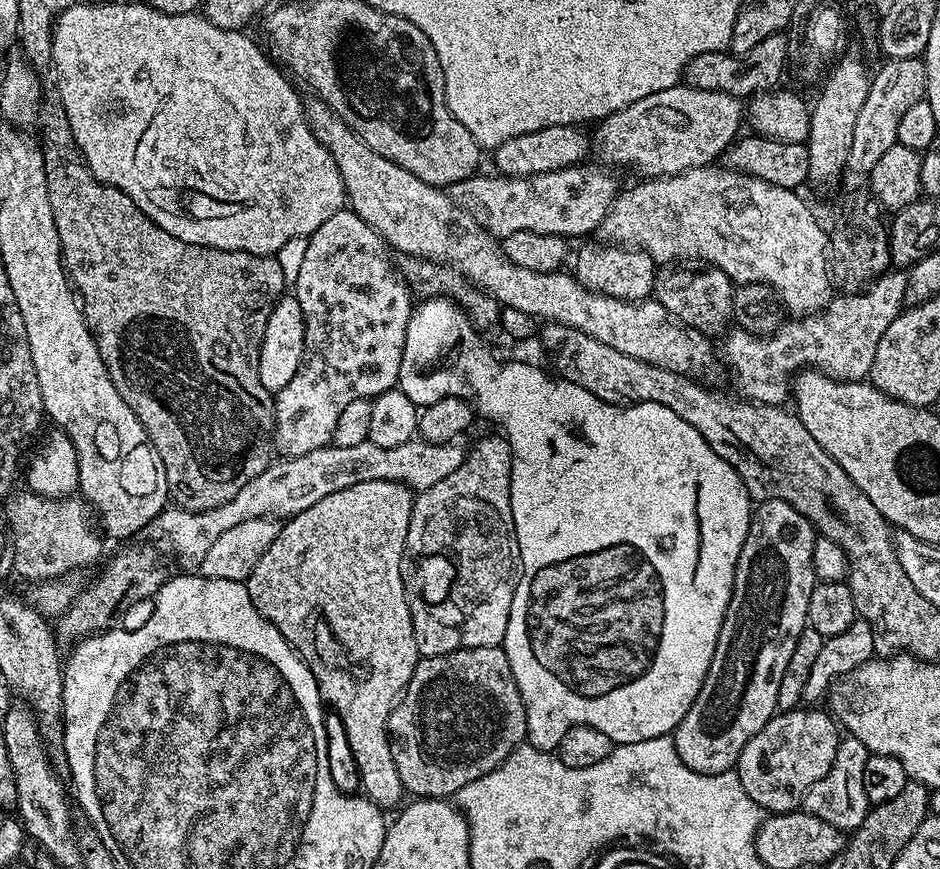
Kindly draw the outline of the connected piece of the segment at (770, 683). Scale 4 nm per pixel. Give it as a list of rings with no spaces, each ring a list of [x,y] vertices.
[[[781,500],[763,501],[753,511],[748,537],[734,574],[730,606],[726,606],[714,658],[710,658],[710,670],[706,670],[698,698],[694,698],[672,736],[678,758],[682,758],[690,770],[727,772],[735,769],[736,759],[742,754],[746,742],[750,742],[750,738],[754,738],[754,734],[758,734],[758,730],[776,715],[778,686],[782,686],[782,674],[786,674],[790,654],[794,654],[794,646],[807,625],[810,594],[818,583],[812,569],[812,551],[817,535],[809,520],[798,514],[794,506]]]

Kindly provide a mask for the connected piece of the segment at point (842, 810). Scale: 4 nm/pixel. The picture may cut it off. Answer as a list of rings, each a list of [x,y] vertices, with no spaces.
[[[845,735],[841,739],[838,750],[834,754],[834,762],[830,770],[814,786],[804,791],[803,811],[814,814],[814,818],[822,818],[822,822],[830,822],[830,826],[841,830],[855,830],[864,821],[870,807],[866,798],[866,762],[869,751],[858,738]]]

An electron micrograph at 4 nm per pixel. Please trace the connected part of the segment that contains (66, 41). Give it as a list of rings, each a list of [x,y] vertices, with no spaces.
[[[78,2],[74,6],[67,8],[56,20],[56,28],[52,32],[52,62],[54,73],[56,72],[57,82],[55,81],[55,83],[58,85],[60,100],[64,103],[66,118],[70,118],[70,130],[74,130],[76,145],[79,146],[80,153],[84,155],[88,169],[96,175],[98,180],[101,180],[103,184],[115,184],[121,192],[125,192],[129,198],[135,200],[137,206],[152,221],[158,226],[162,226],[162,230],[174,234],[174,238],[182,238],[182,242],[206,244],[209,248],[242,250],[243,252],[250,252],[252,254],[271,256],[276,254],[292,238],[313,236],[318,230],[318,226],[322,226],[322,222],[326,222],[326,218],[330,218],[335,212],[339,212],[345,207],[346,197],[342,174],[338,172],[338,166],[334,162],[334,158],[330,158],[330,150],[326,150],[326,146],[322,146],[322,142],[318,142],[318,138],[314,138],[314,134],[308,125],[308,119],[304,117],[304,104],[302,103],[302,99],[300,100],[299,94],[292,89],[291,82],[264,57],[263,50],[250,37],[244,35],[248,34],[245,34],[243,31],[231,32],[230,30],[222,30],[218,26],[214,26],[203,14],[193,14],[190,12],[186,14],[166,14],[156,8],[151,8],[147,2],[140,2],[140,4],[84,4],[84,2]]]

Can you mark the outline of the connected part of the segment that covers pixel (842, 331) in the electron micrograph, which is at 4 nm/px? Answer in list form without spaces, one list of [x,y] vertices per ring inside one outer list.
[[[889,270],[865,291],[869,291],[865,296],[837,295],[821,312],[789,319],[770,336],[761,338],[742,327],[733,327],[723,337],[722,360],[732,367],[736,384],[744,395],[741,397],[748,402],[783,405],[790,396],[790,377],[804,369],[825,373],[836,380],[863,381],[872,371],[874,350],[878,350],[886,326],[905,307],[907,285],[903,271]]]

